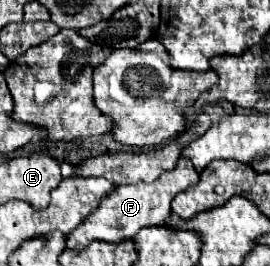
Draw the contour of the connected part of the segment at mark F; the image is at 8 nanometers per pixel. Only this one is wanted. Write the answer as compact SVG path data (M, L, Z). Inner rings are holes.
M180 158L174 170L160 174L160 178L152 184L138 182L128 186L116 186L114 194L106 194L106 198L102 198L102 202L98 204L98 210L90 214L90 218L84 218L82 226L74 228L66 236L66 248L82 248L94 240L118 244L124 240L134 240L138 230L144 226L162 226L162 222L170 216L170 202L174 200L174 196L196 182L198 172L194 170L192 162L188 158Z

